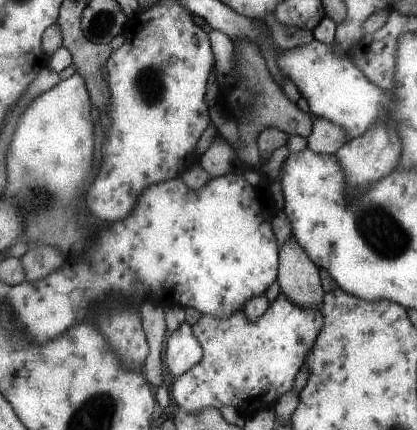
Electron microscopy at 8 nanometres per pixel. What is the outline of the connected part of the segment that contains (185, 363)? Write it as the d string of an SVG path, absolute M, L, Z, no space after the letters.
M186 322L182 323L166 341L166 351L164 351L166 369L176 379L200 362L202 357L203 349L196 339L192 326Z

